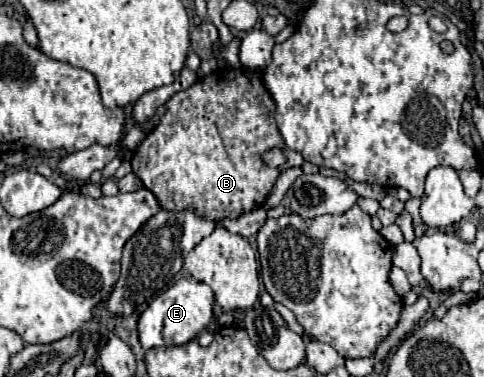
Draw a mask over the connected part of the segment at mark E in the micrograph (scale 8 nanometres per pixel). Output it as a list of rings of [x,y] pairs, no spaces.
[[[177,279],[167,291],[155,297],[149,307],[139,315],[137,331],[143,349],[173,347],[195,339],[213,317],[213,291],[209,285],[193,279]]]

